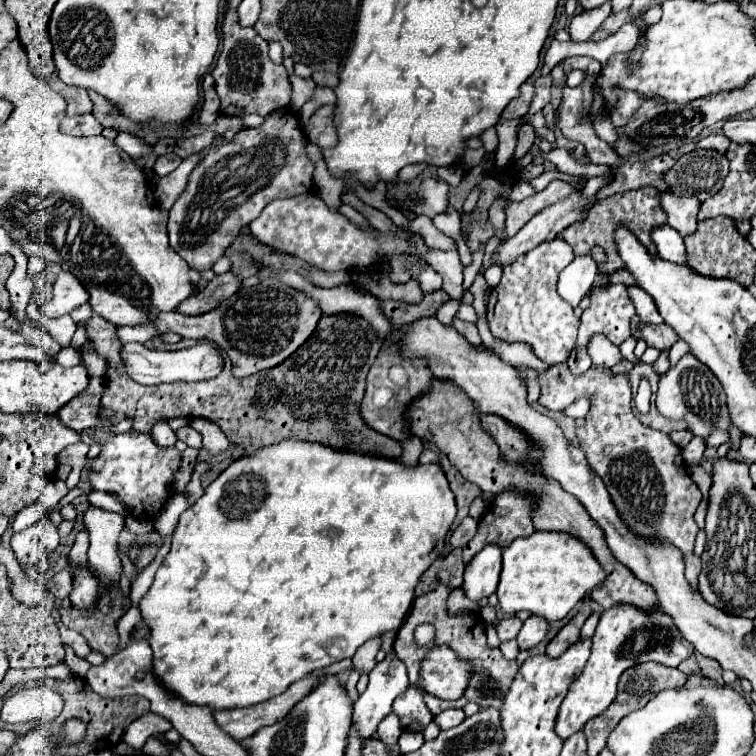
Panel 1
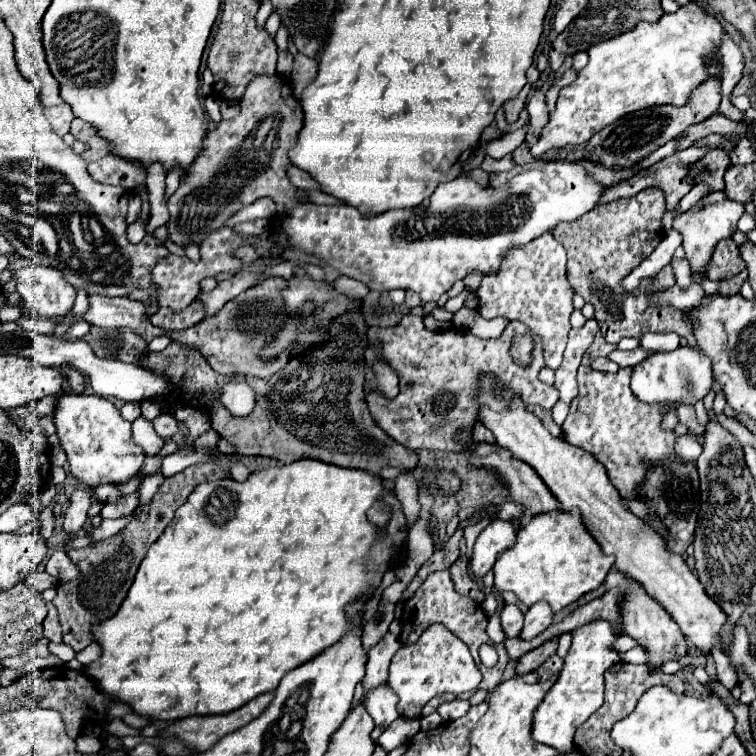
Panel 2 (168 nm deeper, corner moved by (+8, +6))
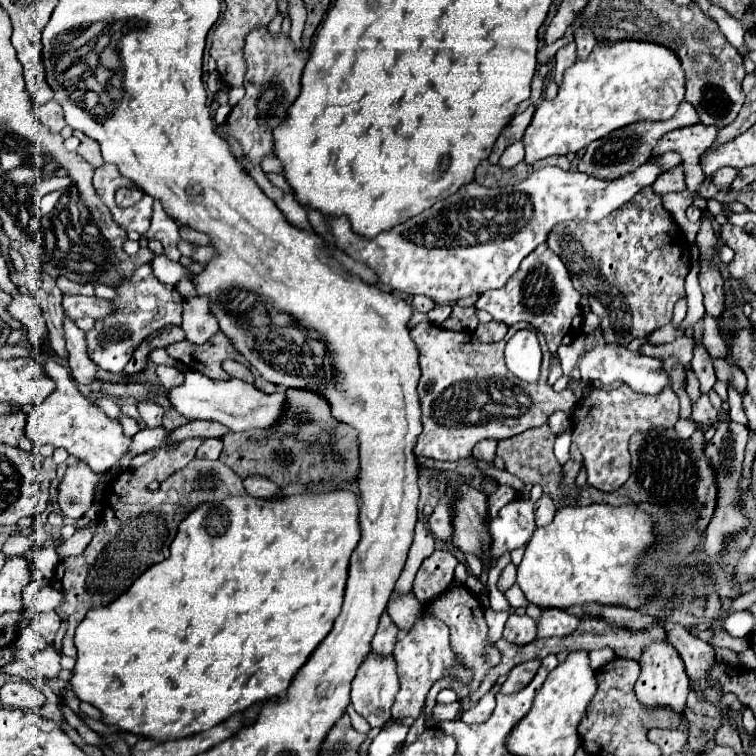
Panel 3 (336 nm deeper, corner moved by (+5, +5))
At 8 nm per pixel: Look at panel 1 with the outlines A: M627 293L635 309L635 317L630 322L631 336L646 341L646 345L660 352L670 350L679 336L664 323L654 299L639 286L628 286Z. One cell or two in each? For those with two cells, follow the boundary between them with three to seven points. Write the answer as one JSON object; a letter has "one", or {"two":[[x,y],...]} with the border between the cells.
{"A":{"two":[[636,316],[638,320],[637,325],[640,328],[648,323],[663,323]]}}

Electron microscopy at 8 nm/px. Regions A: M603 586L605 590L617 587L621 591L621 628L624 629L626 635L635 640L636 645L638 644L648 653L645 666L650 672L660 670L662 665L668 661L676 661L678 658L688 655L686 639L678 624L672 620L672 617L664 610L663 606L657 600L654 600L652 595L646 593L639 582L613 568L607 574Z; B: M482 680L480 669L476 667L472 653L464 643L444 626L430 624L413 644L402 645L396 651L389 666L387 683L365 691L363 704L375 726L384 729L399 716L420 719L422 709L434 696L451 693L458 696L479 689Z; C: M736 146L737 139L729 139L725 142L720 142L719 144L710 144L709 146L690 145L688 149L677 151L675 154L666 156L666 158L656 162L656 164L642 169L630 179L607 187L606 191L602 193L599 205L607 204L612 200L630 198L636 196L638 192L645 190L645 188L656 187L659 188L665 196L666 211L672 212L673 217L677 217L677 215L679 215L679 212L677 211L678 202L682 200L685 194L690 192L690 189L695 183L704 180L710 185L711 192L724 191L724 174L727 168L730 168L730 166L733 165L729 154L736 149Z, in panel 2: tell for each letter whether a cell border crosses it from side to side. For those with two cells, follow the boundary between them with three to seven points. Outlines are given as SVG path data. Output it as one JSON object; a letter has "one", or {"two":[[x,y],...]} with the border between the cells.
{"A":"one","B":{"two":[[387,683],[398,698],[396,711],[399,715]]},"C":{"two":[[728,154],[721,148],[715,148],[708,152],[688,172],[695,182]]}}

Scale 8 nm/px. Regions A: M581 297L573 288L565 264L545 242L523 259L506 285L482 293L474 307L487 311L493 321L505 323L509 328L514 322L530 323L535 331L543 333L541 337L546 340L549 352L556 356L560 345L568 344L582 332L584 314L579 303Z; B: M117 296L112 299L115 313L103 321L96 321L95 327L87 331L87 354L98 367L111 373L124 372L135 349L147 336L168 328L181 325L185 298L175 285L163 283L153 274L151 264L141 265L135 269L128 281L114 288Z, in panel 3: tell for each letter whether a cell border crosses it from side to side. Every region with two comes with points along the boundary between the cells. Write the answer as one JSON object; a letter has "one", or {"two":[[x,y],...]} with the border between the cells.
{"A":"one","B":"one"}

